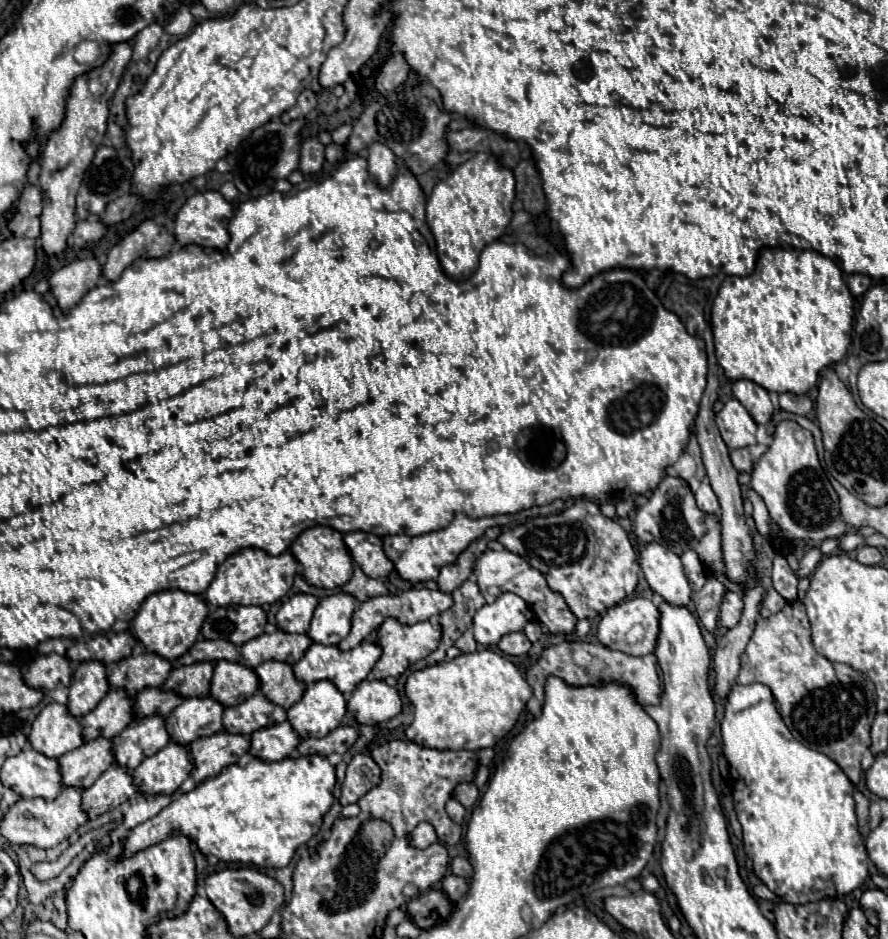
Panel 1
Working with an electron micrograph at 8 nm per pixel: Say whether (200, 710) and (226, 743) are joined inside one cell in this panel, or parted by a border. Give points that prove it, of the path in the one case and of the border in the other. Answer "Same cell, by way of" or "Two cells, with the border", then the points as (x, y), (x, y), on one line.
Two cells, with the border (189, 745), (198, 738), (203, 738), (204, 736), (211, 736), (216, 734), (216, 732), (222, 732), (222, 730), (224, 730)

